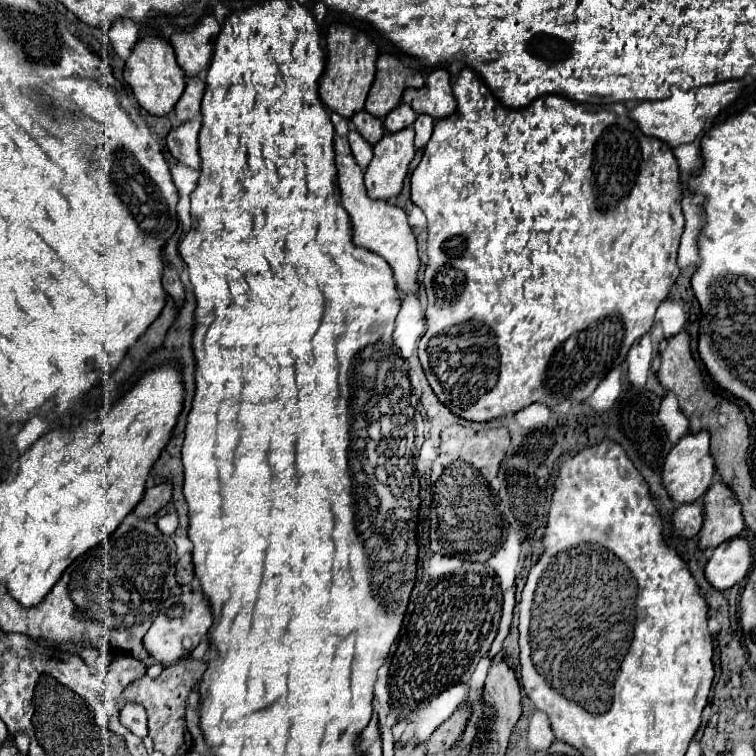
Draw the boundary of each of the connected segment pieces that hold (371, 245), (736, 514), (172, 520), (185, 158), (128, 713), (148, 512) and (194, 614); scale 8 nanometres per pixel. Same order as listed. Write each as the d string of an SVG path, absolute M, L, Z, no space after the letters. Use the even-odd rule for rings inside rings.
M331 114L331 122L335 128L335 138L333 138L333 148L335 148L335 168L337 168L337 182L339 182L339 190L341 190L341 200L345 210L351 216L351 224L353 224L353 242L361 248L367 248L375 254L379 254L381 258L385 258L391 266L393 266L393 274L399 286L401 296L409 294L409 292L417 292L417 270L419 270L419 256L417 256L417 240L413 234L413 228L407 222L407 214L397 208L391 206L383 200L371 200L367 196L367 190L363 186L363 172L357 166L349 144L347 144L347 120L339 118L339 114Z
M723 482L711 484L703 496L703 526L699 530L697 546L717 548L721 542L727 542L743 532L743 516L735 494L723 486Z
M175 512L165 514L165 516L161 516L155 524L157 524L157 528L159 528L163 534L171 536L171 534L177 530L177 514L175 514Z
M195 118L191 122L181 124L179 128L173 128L167 136L167 148L171 156L193 170L199 170L201 164L199 144L197 144L199 130L201 130L201 118Z
M127 704L121 710L121 724L127 726L131 732L135 732L135 736L139 738L147 736L147 716L145 710L137 704Z
M161 482L149 490L145 490L145 496L141 498L141 502L135 506L133 514L137 518L151 518L155 516L157 510L161 510L169 500L171 500L171 492L173 492L173 486L171 482Z
M199 588L191 592L183 592L179 596L171 596L163 604L163 610L159 612L155 622L143 636L143 646L155 658L155 662L159 662L161 666L171 666L199 646L199 642L207 636L211 624L213 624L213 614L203 592Z

